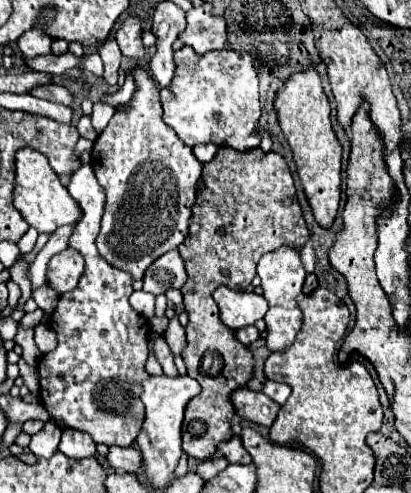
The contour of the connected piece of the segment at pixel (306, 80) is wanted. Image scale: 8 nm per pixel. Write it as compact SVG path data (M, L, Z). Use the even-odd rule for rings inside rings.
M313 69L291 75L275 99L275 113L279 127L291 147L297 175L315 221L319 227L331 229L341 199L341 145L331 127L329 101L323 93L319 75Z

